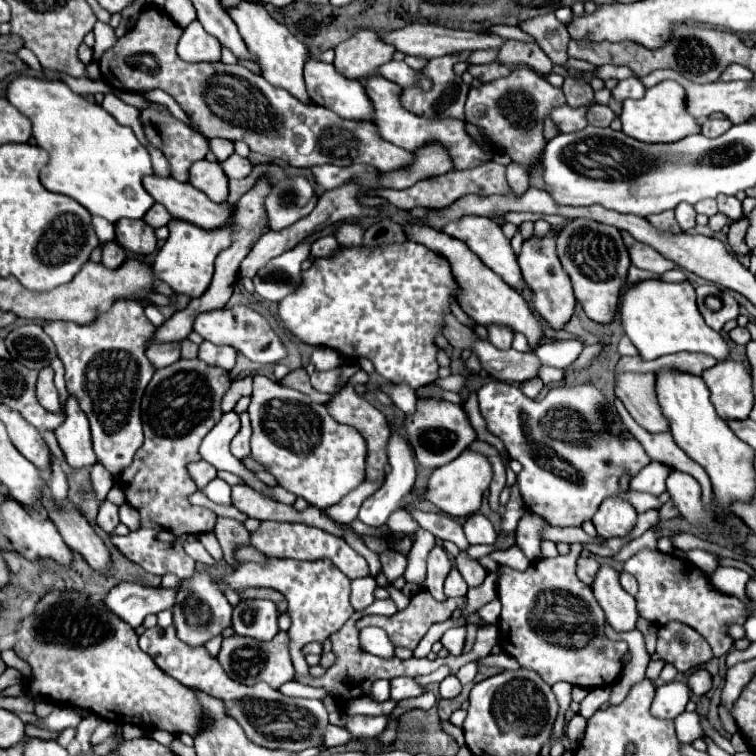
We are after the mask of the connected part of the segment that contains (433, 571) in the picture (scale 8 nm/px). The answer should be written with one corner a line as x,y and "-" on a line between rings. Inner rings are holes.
437,542
427,556
427,576
425,576
425,590
429,590
435,600
445,598
443,582
445,582
447,574
451,572
451,568
453,568
451,558
447,556
445,548

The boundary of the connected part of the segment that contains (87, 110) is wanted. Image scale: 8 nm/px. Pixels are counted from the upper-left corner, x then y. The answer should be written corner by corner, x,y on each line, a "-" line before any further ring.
27,76
15,78
9,84
7,100
31,120
35,142
49,152
49,162
41,170
41,184
49,192
57,192
73,198
81,206
85,206
93,216
101,216
113,224
121,218
131,218
131,220
143,218
145,212
155,204
153,196
143,188
143,176
155,174
147,148
141,146
141,142
137,140
137,136
129,126
121,126
99,104
93,104
87,98
75,94
63,82
37,80

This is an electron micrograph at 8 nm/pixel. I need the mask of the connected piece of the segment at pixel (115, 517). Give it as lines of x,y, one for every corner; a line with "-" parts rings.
107,500
101,502
99,514
97,514
97,526
105,532
113,532
117,524
119,524
119,508

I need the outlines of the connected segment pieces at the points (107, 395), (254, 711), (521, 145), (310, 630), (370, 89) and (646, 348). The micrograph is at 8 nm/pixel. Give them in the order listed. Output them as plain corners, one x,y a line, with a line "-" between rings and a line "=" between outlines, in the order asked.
117,300
109,312
97,316
91,324
47,322
43,330
55,342
57,356
65,364
69,394
77,398
81,410
89,418
97,460
113,476
119,476
143,444
141,398
155,374
155,366
147,362
145,350
155,334
155,326
147,320
139,302
=
155,626
155,628
145,630
143,636
139,636
139,646
143,652
147,652
153,658
153,662
159,668
163,668
167,676
175,678
187,688
195,688
213,698
223,700
227,714
231,714
231,718
239,722
247,738
251,738
251,742
255,742
257,746
263,746
269,750
291,750
291,752
299,752
311,746
321,746
325,728
329,724
327,710
321,700
289,698
289,696
283,696
279,690
273,690
267,684
245,686
245,684
231,680
221,668
221,664
215,658
211,658
203,646
191,648
183,644
175,634
175,626
169,626
163,630
=
517,68
505,78
481,84
479,88
471,88
465,104
465,120
479,126
495,142
495,150
511,154
513,162
527,162
531,166
531,186
541,188
541,154
547,144
547,140
543,138
543,120
545,116
549,116
549,110
563,104
565,94
561,92
561,88
551,86
545,78
539,78
539,74
527,68
=
269,558
267,562
245,562
245,566
237,566
227,576
217,576
213,582
223,592
225,588
231,588
235,592
247,590
247,588
275,588
287,598
287,614
291,616
291,628
289,628
289,646
295,666
305,664
301,648
309,642
325,642
329,634
337,632
347,618
355,612
349,604
349,586
351,580
337,570
327,560
315,560
315,562
299,562
299,560
283,560
283,558
=
369,76
365,80
365,92
373,104
373,124
377,126
379,130
379,136
399,148
405,148
409,152
415,152
417,148
425,146
427,142
433,142
433,140
439,140
443,142
449,152
451,152
451,158
453,158
453,164
457,170
467,170
467,168
475,168
487,160
491,160
491,154
485,154
473,140
471,136
465,132
461,120
453,120
453,118
441,118
441,120
427,120
427,118
421,118
421,116
415,116
407,110
403,110
401,102
399,102
399,94
401,94
401,88
391,82
391,80
385,80
383,76
=
661,278
643,280
629,286
619,300
619,316
623,332
635,344
645,360
655,360
677,352
703,352
719,362
729,354
729,348
719,332
709,328
695,304
695,288
685,282
665,282

